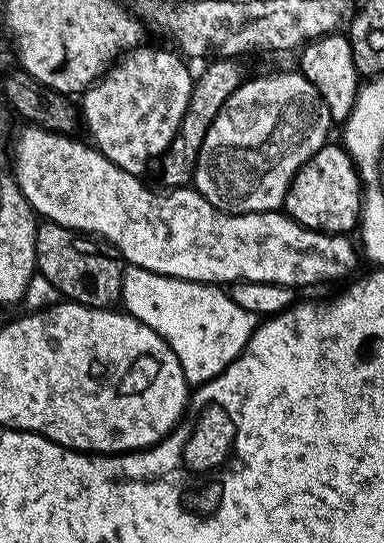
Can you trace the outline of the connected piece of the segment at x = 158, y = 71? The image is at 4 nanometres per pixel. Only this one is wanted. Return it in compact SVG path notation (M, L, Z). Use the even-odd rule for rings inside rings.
M138 46L120 61L114 62L109 70L90 85L79 99L79 115L83 127L89 130L92 146L109 158L119 169L138 177L144 176L145 166L156 160L171 145L183 113L187 113L187 101L191 97L194 76L189 75L190 64L180 54L156 51L153 47Z

